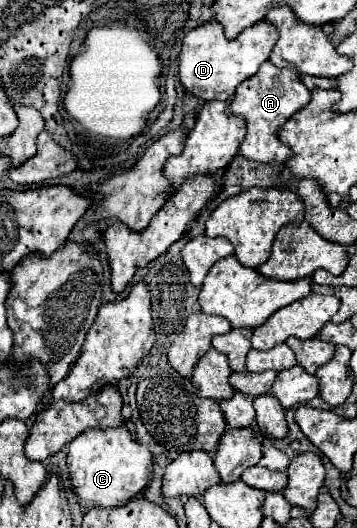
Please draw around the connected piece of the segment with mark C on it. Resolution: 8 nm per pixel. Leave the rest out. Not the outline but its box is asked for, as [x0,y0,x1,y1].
[67,425,153,509]

